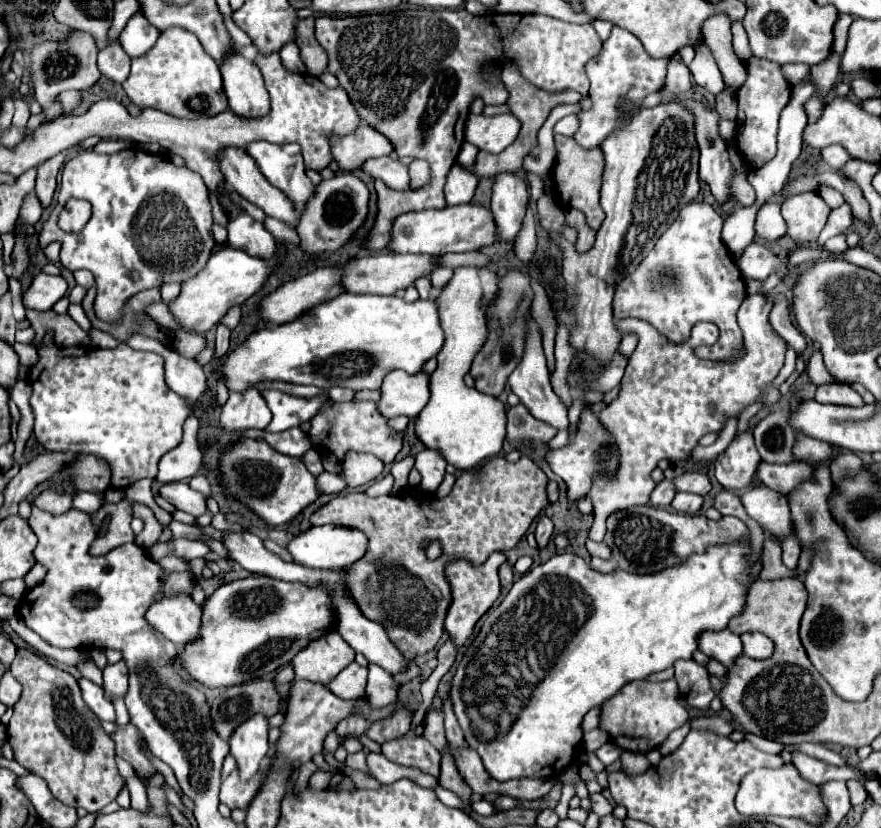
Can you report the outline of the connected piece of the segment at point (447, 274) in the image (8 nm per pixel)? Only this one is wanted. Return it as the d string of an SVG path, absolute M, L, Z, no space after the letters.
M442 266L442 268L438 268L438 272L434 272L434 276L430 276L430 282L432 282L432 286L434 286L436 290L442 290L442 288L450 282L452 274L454 274L452 268Z

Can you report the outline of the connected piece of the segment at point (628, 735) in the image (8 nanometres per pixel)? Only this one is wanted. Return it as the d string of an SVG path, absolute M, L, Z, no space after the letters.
M676 680L664 682L630 682L600 708L598 728L610 736L610 742L620 750L646 754L658 748L670 732L680 728L688 720L688 710L680 702L680 690Z

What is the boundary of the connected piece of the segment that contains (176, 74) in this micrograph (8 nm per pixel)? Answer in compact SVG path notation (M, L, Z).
M184 28L164 30L156 46L142 60L132 60L130 76L122 86L136 106L158 108L180 118L198 118L200 114L216 116L228 108L216 60L208 56L200 40Z

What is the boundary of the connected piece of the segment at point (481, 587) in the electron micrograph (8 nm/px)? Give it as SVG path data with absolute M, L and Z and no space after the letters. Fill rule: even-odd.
M492 552L488 556L486 562L482 562L479 566L473 566L466 560L452 560L446 564L444 568L444 574L446 574L446 580L450 584L450 590L452 590L452 602L448 606L448 612L446 612L446 622L444 622L444 628L448 630L448 634L452 636L452 640L462 646L468 636L472 634L474 630L474 624L480 620L482 614L486 614L492 604L498 600L500 596L500 578L498 578L498 568L506 562L506 556L502 552Z

